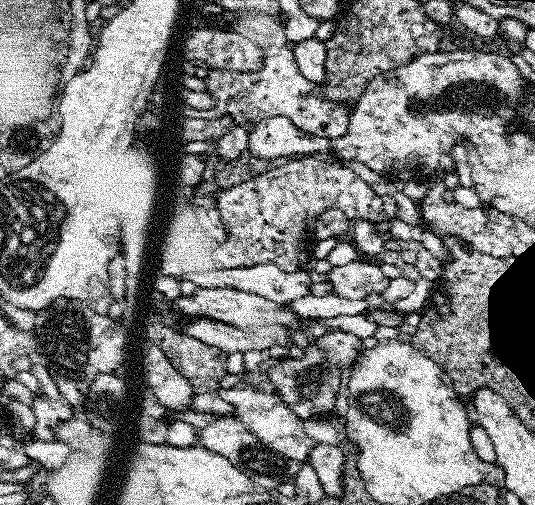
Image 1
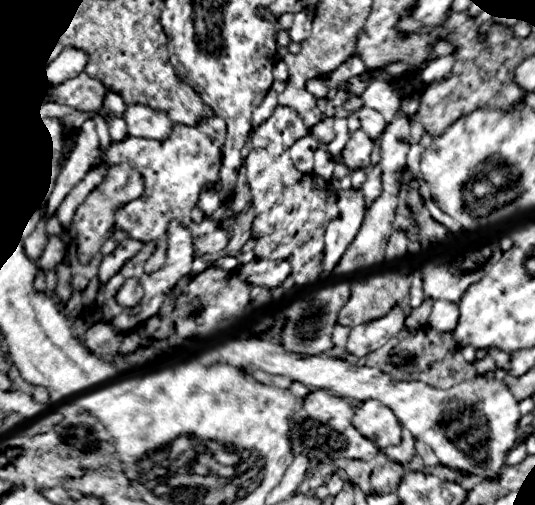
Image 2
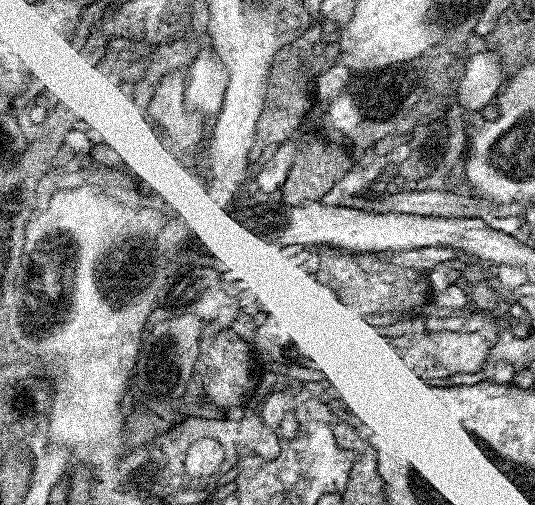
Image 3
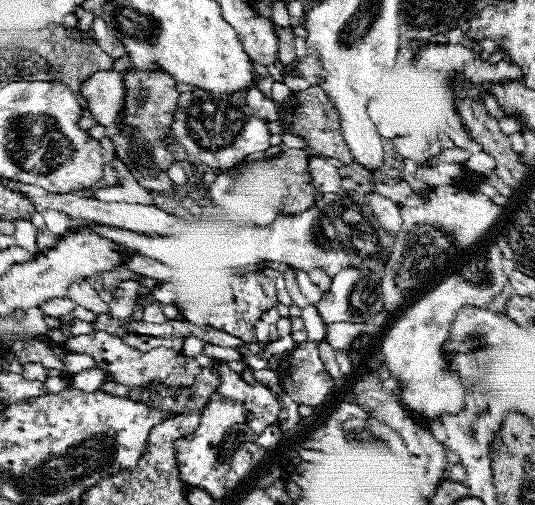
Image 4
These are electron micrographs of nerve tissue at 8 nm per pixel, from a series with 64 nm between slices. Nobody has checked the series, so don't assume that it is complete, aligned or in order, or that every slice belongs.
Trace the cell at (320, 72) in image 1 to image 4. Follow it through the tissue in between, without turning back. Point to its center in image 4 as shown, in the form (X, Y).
(200, 499)

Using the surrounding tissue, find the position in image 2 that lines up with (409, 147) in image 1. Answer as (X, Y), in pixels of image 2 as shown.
(241, 62)

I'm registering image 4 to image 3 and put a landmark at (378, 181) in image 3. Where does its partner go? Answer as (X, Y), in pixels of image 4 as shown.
(212, 205)

